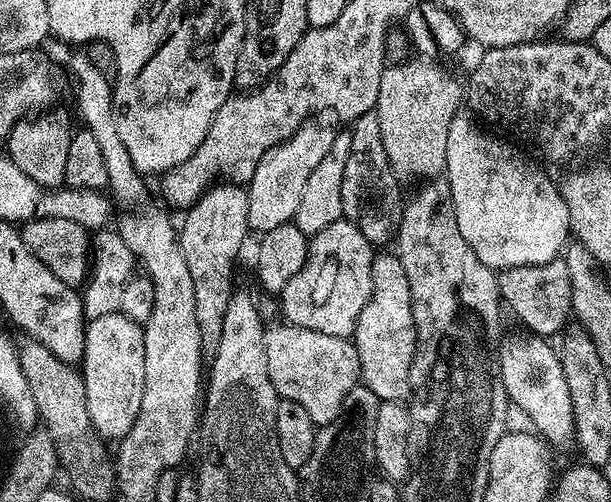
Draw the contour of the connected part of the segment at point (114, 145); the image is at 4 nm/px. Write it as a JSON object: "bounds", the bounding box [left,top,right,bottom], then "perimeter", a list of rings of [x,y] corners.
{"bounds":[68,50,147,206],"perimeter":[[[77,50],[70,62],[68,71],[70,72],[72,81],[75,80],[75,98],[77,100],[77,108],[82,120],[85,122],[84,127],[91,132],[95,137],[95,142],[99,144],[99,150],[102,151],[103,160],[106,163],[107,178],[108,178],[108,191],[123,204],[127,206],[139,206],[141,205],[146,196],[147,188],[145,186],[144,175],[135,170],[134,163],[131,162],[131,156],[127,152],[127,146],[123,143],[123,138],[119,134],[118,114],[114,108],[114,96],[112,81],[109,81],[103,77],[95,66],[91,65],[90,59],[87,58],[84,51]]]}

